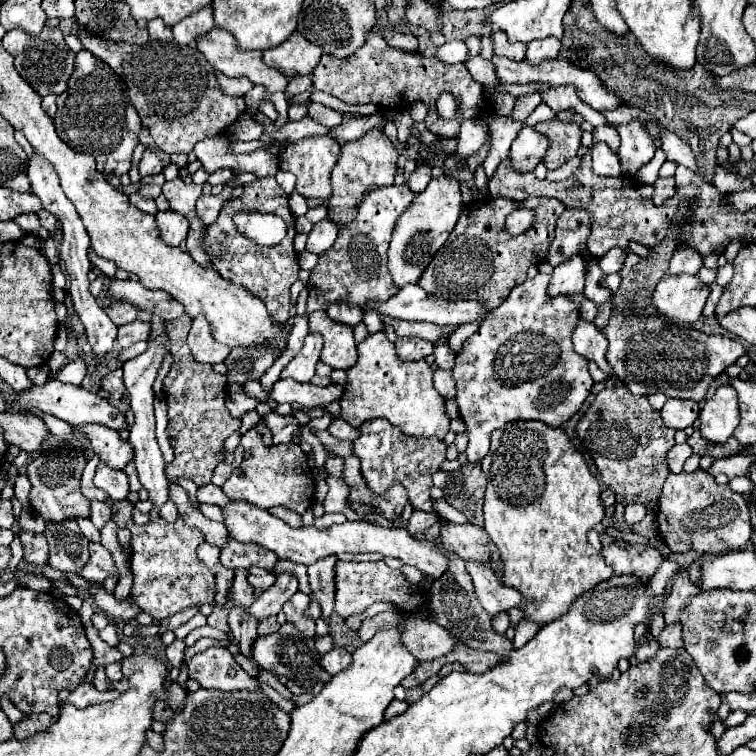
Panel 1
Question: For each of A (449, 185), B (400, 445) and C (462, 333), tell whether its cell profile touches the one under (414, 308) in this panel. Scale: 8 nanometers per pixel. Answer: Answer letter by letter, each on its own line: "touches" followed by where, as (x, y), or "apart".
A: touches (407, 284)
B: apart
C: touches (469, 322)

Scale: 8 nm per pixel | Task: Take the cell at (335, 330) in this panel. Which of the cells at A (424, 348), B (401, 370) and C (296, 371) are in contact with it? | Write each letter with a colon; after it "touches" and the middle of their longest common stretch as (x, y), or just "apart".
A: apart
B: touches (356, 359)
C: touches (323, 341)

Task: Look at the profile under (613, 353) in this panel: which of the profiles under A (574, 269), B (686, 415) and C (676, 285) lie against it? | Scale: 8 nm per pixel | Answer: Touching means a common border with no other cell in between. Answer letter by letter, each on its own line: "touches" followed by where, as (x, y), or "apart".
A: apart
B: touches (685, 399)
C: touches (667, 319)

